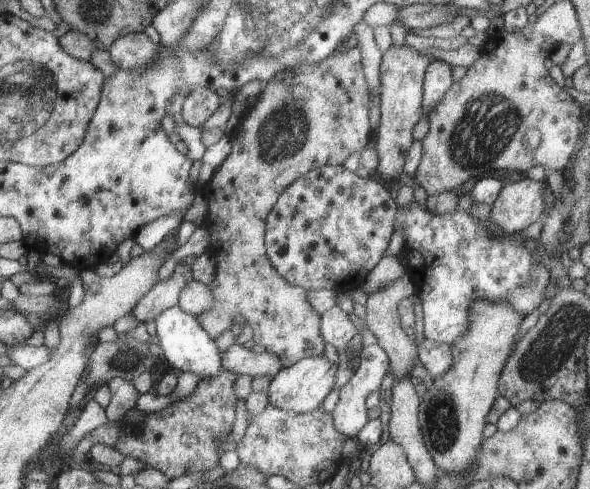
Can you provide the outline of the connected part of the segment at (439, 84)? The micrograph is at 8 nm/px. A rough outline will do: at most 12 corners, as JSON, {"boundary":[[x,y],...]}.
{"boundary":[[433,60],[425,74],[426,115],[453,84],[447,62]]}

